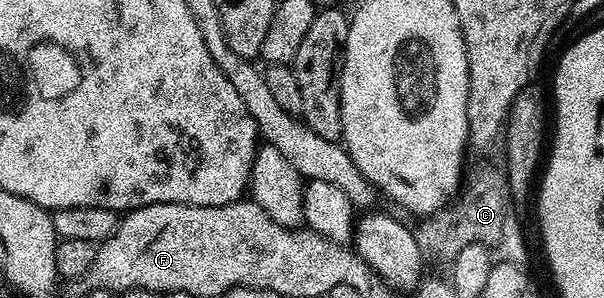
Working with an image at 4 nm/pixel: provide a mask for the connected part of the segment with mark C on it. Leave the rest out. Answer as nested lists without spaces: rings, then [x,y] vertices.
[[[484,166],[480,174],[472,178],[472,187],[463,191],[464,199],[460,203],[449,205],[439,214],[430,214],[415,223],[412,235],[418,240],[418,248],[425,259],[432,256],[451,260],[470,244],[480,242],[495,252],[505,262],[523,263],[528,254],[528,246],[524,243],[524,230],[520,227],[520,218],[516,215],[517,203],[512,200],[508,171],[496,166]]]

